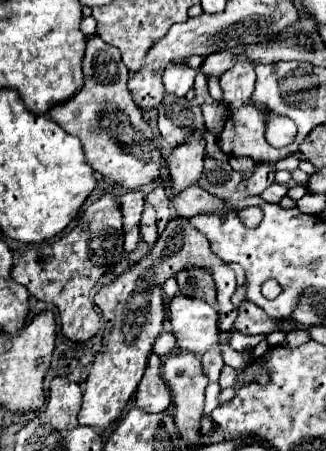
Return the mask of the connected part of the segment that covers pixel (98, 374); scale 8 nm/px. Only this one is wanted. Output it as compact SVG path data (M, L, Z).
M176 218L176 236L164 234L156 242L156 246L128 272L124 272L118 280L98 290L94 296L96 306L102 312L104 324L104 348L100 354L96 354L92 370L86 378L86 390L84 390L84 402L78 414L78 422L82 426L92 426L100 430L108 430L114 422L118 422L124 414L126 404L130 402L132 394L136 392L136 386L144 374L144 368L148 364L148 356L152 352L154 340L160 336L164 326L164 302L162 302L162 284L168 276L184 270L190 266L204 266L213 275L216 285L218 300L218 328L220 328L220 342L228 344L228 332L232 330L232 324L236 320L236 308L230 302L230 296L236 290L234 272L216 260L212 256L210 244L202 232L198 232L190 220Z

